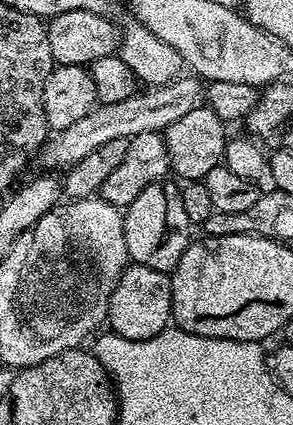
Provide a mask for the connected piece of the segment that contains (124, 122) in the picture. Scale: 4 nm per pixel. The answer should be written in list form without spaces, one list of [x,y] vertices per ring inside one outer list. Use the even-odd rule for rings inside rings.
[[[191,74],[180,75],[179,79],[171,80],[167,84],[156,84],[146,87],[144,90],[136,90],[132,96],[124,98],[122,102],[99,104],[83,118],[73,123],[73,126],[52,131],[49,139],[39,149],[37,160],[40,160],[47,167],[44,169],[60,168],[60,170],[66,170],[77,162],[81,162],[81,158],[85,158],[85,154],[97,150],[97,146],[101,146],[113,138],[130,140],[137,134],[149,134],[150,132],[163,134],[173,122],[177,122],[189,111],[197,110],[204,104],[204,81]]]

